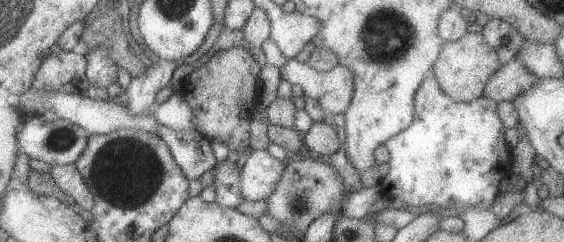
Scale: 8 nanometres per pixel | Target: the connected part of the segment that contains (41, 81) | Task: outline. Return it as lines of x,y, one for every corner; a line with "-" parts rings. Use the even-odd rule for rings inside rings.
62,50
58,54
50,54
35,72
31,90
85,96
89,86
85,66
85,57
73,51

